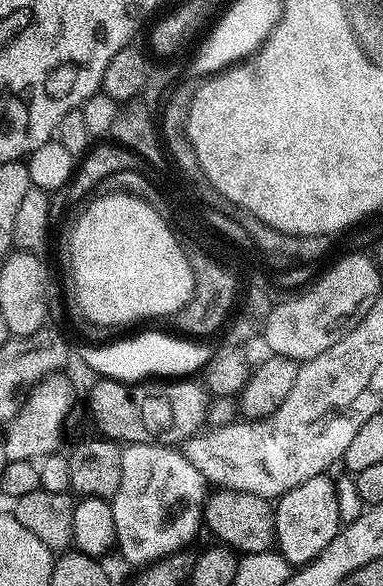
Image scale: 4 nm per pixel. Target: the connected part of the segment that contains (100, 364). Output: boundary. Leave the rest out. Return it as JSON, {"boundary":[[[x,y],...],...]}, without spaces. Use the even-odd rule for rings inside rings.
{"boundary":[[[150,330],[102,346],[84,346],[79,350],[78,356],[99,377],[129,384],[154,379],[186,378],[195,375],[192,373],[200,368],[205,369],[212,362],[214,352],[206,346],[207,343],[174,336]]]}

